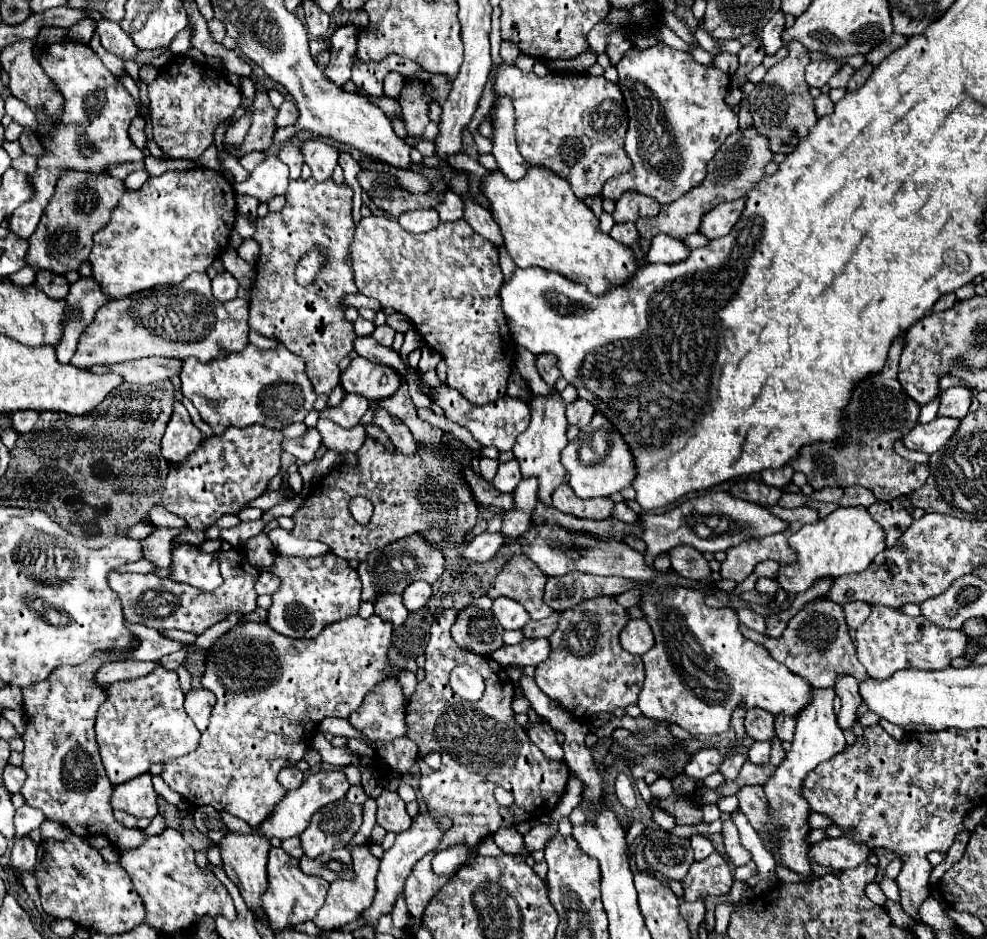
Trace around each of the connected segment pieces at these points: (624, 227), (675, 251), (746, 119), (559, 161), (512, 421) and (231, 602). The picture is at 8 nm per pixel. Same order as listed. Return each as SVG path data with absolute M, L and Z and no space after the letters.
M616 223L610 231L610 237L616 239L618 243L624 243L624 245L630 245L634 247L634 253L636 253L636 259L642 259L642 253L638 249L638 231L636 231L636 225L634 223Z
M656 235L652 239L652 247L646 255L648 263L680 263L688 259L690 247L682 239L674 239L670 235Z
M744 95L742 101L740 101L738 117L740 117L740 131L744 131L744 127L752 125L752 115L750 115L750 109L748 109L748 95Z
M500 63L494 75L494 97L508 97L512 101L516 117L516 143L528 165L546 167L566 179L578 199L600 195L604 183L610 177L628 173L632 169L632 161L624 151L624 137L630 119L618 83L612 83L602 75L596 77L590 73L548 73L546 77L536 77L534 73L522 73L516 65Z
M440 385L440 387L432 387L430 399L444 409L444 415L450 421L466 427L480 445L496 447L498 451L510 451L514 447L518 435L524 433L530 423L528 403L520 401L520 399L512 399L508 395L504 395L504 399L498 399L496 403L488 403L484 407L472 407L472 403L468 403L464 397L460 397L458 391L452 391L450 387Z
M238 547L230 549L228 553L220 551L220 571L224 577L224 583L210 593L196 591L196 587L188 587L184 583L176 583L170 579L160 579L154 577L152 573L142 575L142 573L118 573L112 571L108 575L110 587L116 591L124 617L130 623L140 623L144 627L154 627L154 629L182 629L182 631L194 631L202 633L208 627L212 627L218 621L224 621L230 613L252 613L256 609L256 589L254 583L260 575L260 571L248 563L246 553Z

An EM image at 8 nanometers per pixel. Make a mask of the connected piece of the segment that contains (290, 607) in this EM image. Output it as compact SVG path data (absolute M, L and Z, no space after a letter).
M332 553L316 559L278 555L270 571L282 579L280 589L272 595L272 607L268 609L268 625L280 635L292 639L314 639L326 625L358 613L360 575L346 559Z

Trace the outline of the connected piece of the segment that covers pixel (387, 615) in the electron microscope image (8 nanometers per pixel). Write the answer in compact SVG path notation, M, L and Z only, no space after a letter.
M384 593L384 595L376 595L374 613L382 615L386 621L390 621L394 627L398 627L398 625L404 623L404 619L408 615L408 609L404 607L400 595Z

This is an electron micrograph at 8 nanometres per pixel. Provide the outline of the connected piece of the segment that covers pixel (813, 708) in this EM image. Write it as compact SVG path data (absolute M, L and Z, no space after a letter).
M812 687L812 701L804 707L804 711L798 713L796 717L796 733L794 733L794 741L792 741L792 749L786 753L784 763L778 765L776 773L770 777L770 781L764 785L768 803L774 807L772 817L774 817L774 825L782 827L782 861L788 869L792 869L794 873L798 873L804 881L814 881L814 873L812 873L812 865L808 863L808 841L806 835L810 831L808 827L808 803L804 801L804 797L800 795L800 785L802 779L808 771L812 771L818 763L828 761L830 757L834 757L836 753L840 753L846 747L846 739L842 729L838 729L836 723L836 715L834 715L834 689L826 687L826 689L816 689Z

